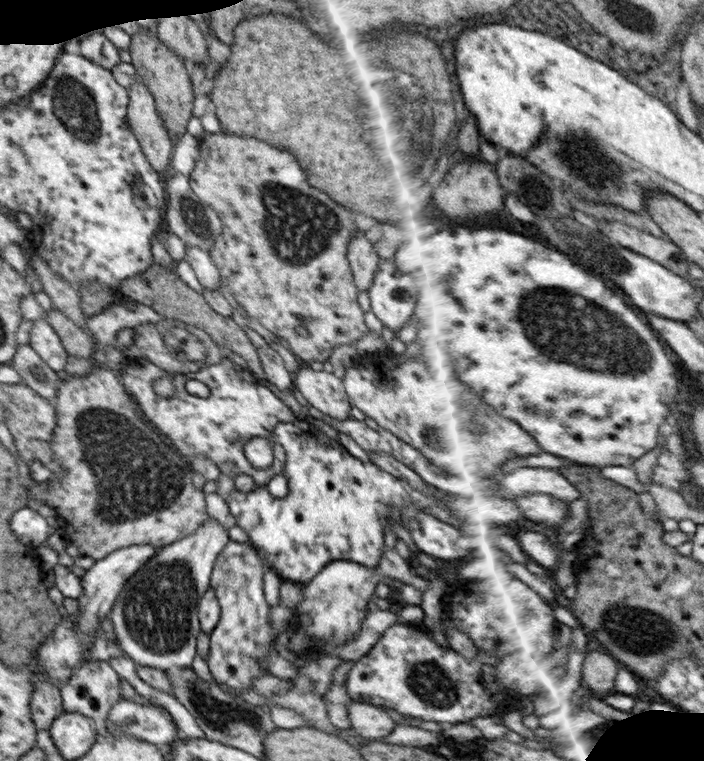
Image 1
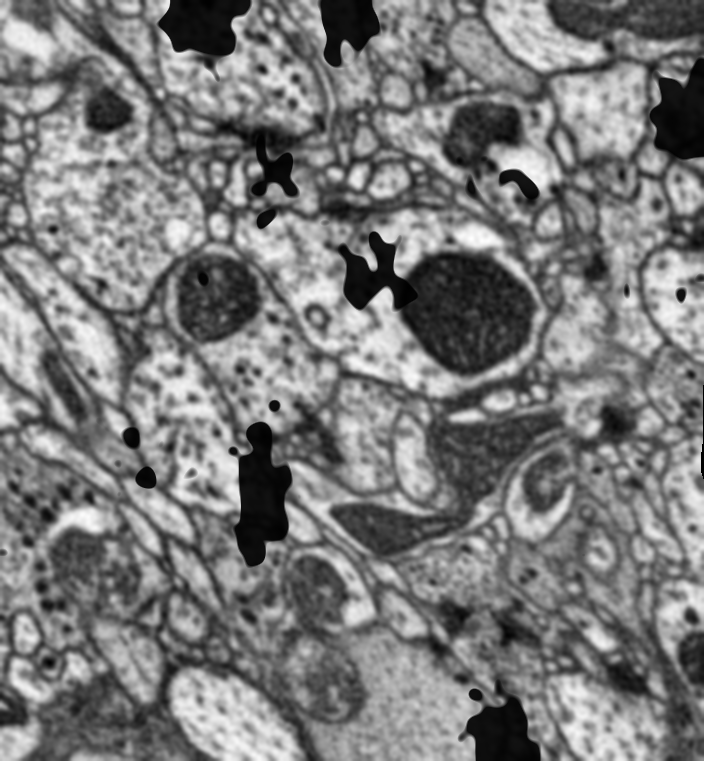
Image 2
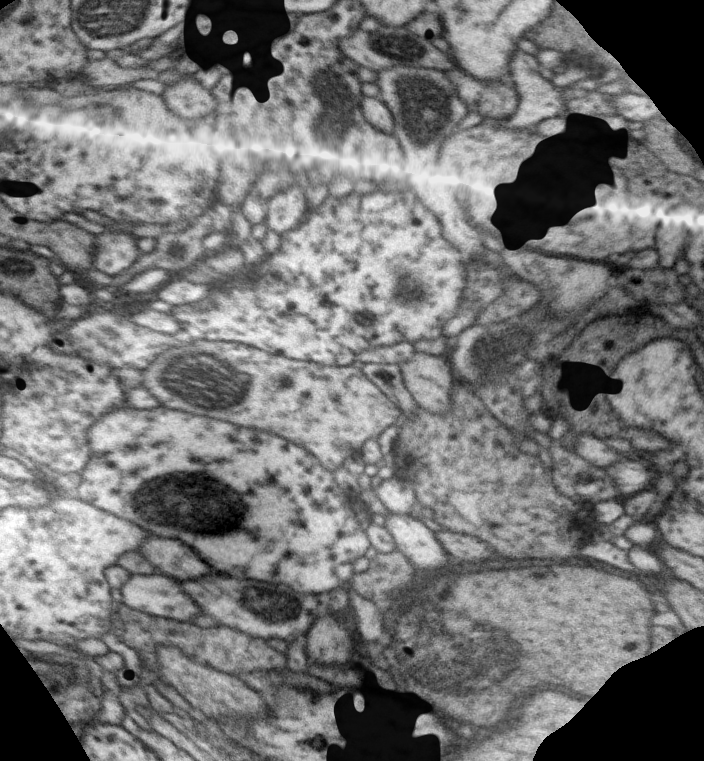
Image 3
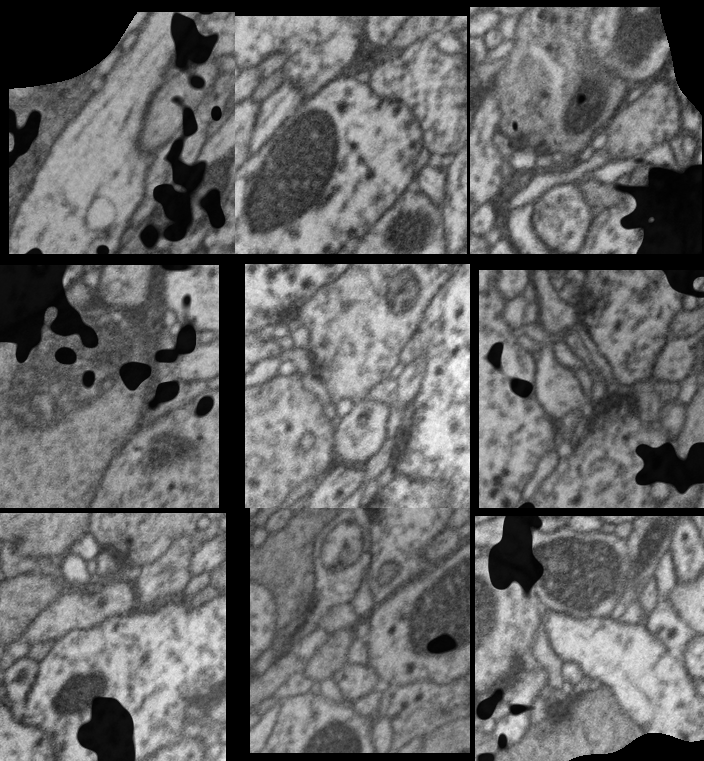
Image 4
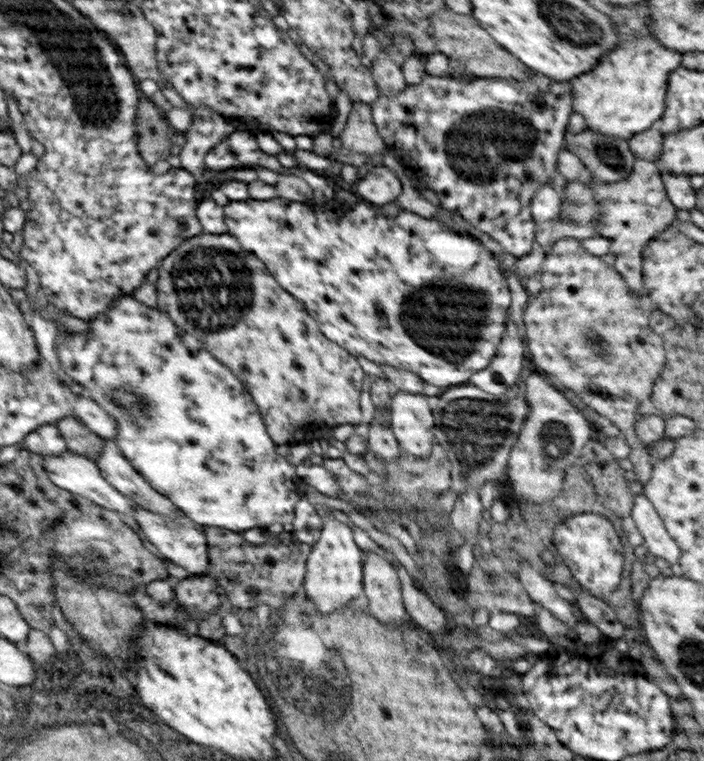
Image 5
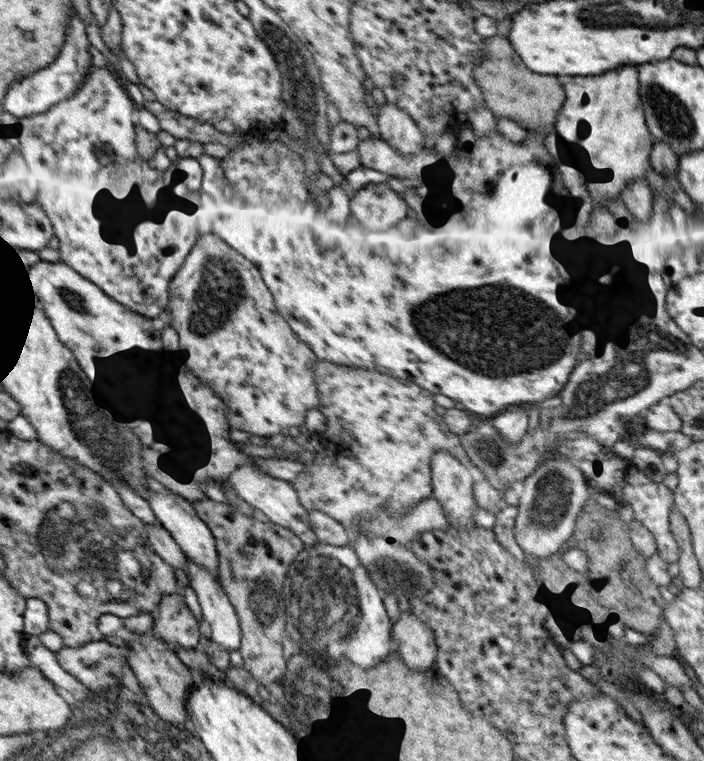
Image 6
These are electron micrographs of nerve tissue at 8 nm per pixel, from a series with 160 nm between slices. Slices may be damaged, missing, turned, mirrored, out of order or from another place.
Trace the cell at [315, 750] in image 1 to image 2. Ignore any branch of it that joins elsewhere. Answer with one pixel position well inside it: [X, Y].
[469, 40]

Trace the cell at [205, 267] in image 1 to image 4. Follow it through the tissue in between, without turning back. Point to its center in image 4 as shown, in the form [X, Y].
[212, 554]

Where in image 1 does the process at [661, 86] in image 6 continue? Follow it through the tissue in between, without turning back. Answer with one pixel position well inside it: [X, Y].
[72, 734]

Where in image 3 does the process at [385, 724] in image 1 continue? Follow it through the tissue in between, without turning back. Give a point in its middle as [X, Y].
[188, 97]

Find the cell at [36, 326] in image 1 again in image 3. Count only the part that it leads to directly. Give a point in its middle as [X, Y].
[672, 240]

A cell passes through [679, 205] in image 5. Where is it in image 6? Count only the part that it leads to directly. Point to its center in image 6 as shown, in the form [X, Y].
[701, 175]

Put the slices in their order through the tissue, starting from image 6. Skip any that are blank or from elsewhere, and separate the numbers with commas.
6, 2, 5, 3, 4, 1

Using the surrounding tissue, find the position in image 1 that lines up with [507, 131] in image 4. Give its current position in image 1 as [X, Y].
[592, 544]

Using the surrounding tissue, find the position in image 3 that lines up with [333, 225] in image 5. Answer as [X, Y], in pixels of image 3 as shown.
[283, 274]

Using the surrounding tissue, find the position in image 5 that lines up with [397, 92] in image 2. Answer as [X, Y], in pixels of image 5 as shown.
[395, 90]

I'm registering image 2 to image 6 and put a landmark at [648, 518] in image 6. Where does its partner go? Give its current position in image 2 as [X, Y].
[634, 513]

